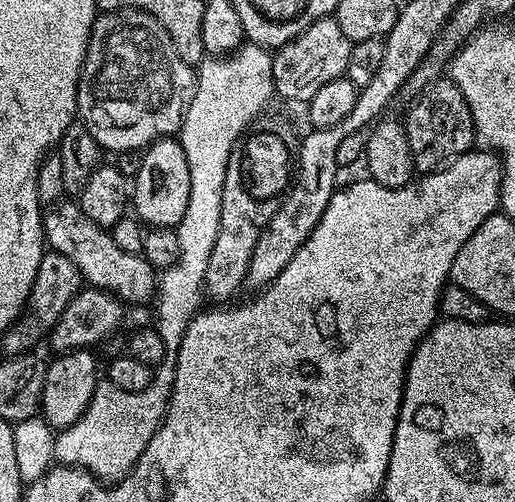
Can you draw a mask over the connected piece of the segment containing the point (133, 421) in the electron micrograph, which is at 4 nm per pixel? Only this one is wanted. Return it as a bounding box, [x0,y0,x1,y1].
[53,358,175,482]

